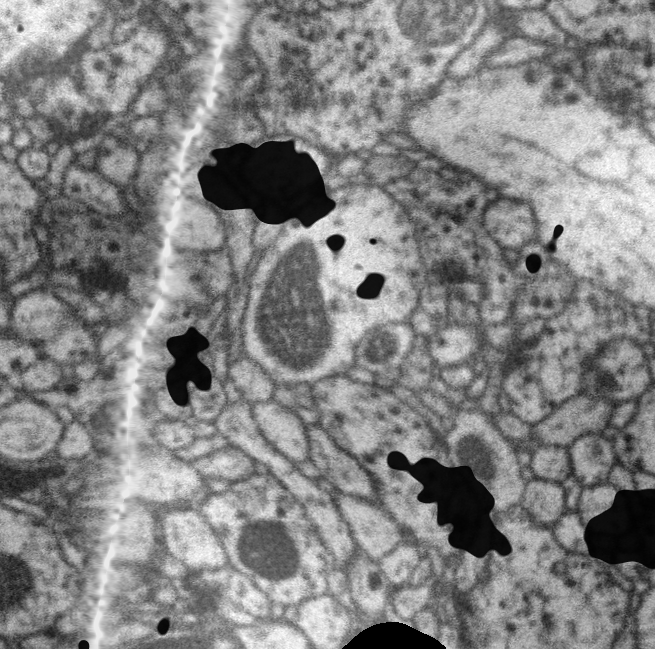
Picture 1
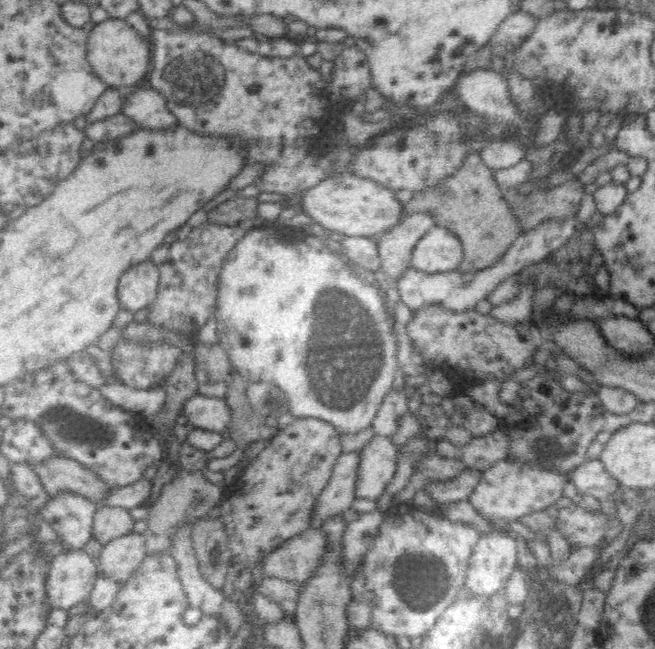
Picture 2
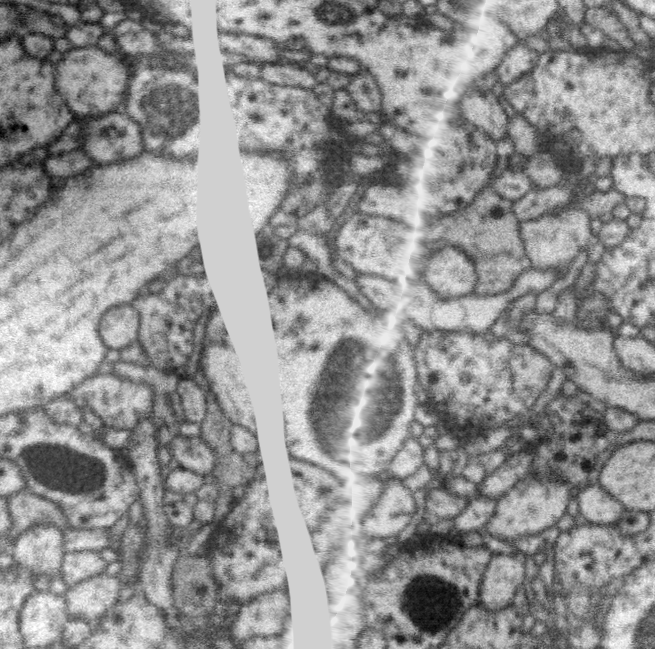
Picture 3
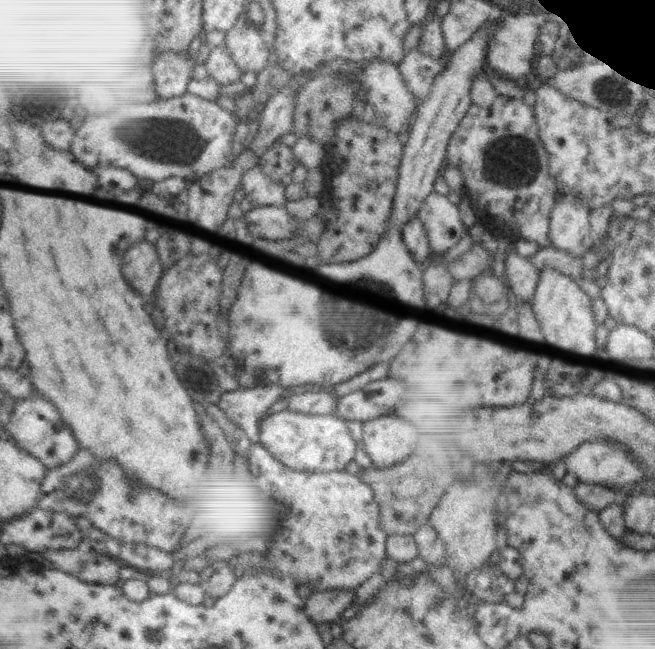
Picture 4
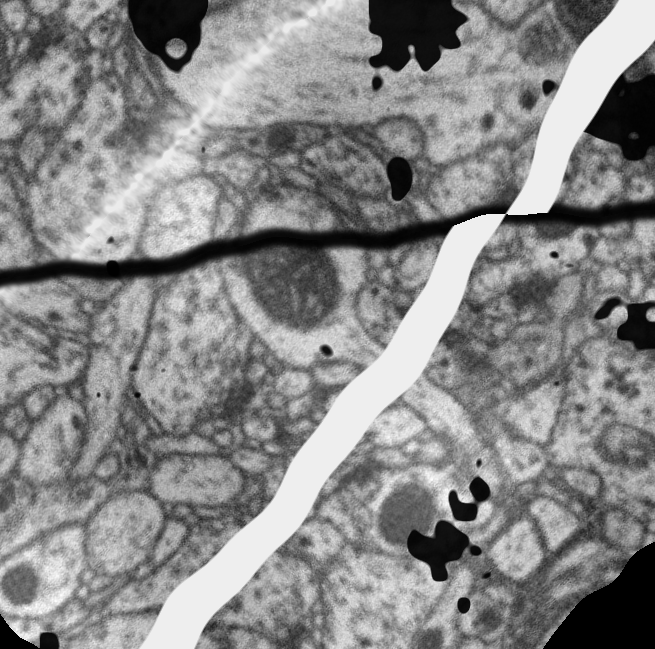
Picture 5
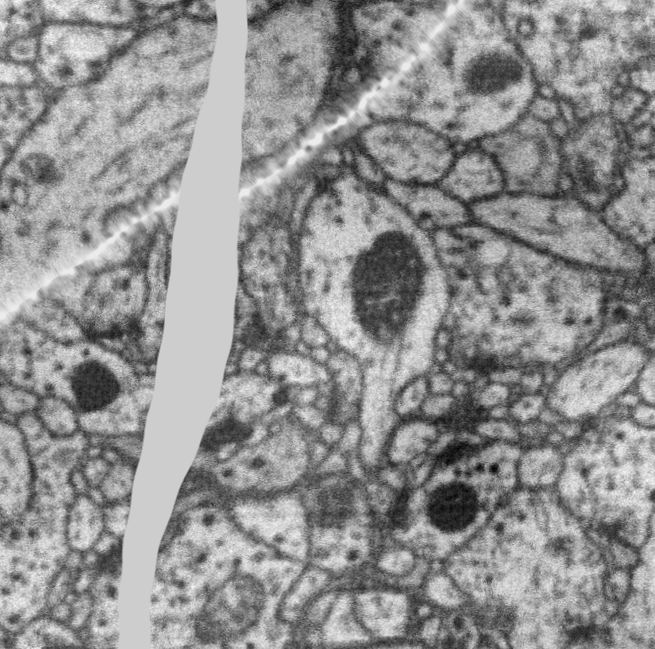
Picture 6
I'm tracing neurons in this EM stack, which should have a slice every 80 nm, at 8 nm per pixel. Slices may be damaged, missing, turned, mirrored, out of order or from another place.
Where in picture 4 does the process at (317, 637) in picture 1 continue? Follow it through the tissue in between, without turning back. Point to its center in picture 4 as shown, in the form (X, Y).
(514, 52)

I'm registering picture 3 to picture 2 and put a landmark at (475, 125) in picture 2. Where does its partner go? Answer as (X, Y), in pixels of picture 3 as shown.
(486, 157)

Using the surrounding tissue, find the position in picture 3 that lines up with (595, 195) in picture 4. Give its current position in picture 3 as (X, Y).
(510, 604)

